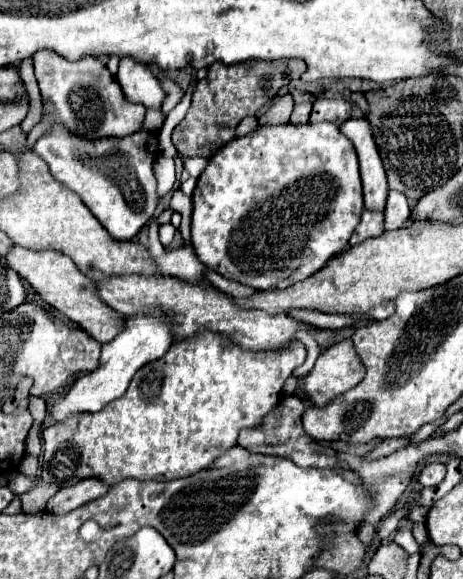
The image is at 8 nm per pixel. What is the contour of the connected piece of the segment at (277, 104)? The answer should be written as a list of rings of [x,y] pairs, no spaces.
[[[291,94],[279,96],[269,106],[269,110],[259,118],[259,124],[261,126],[265,126],[265,124],[287,124],[291,110],[293,110],[293,96]]]

